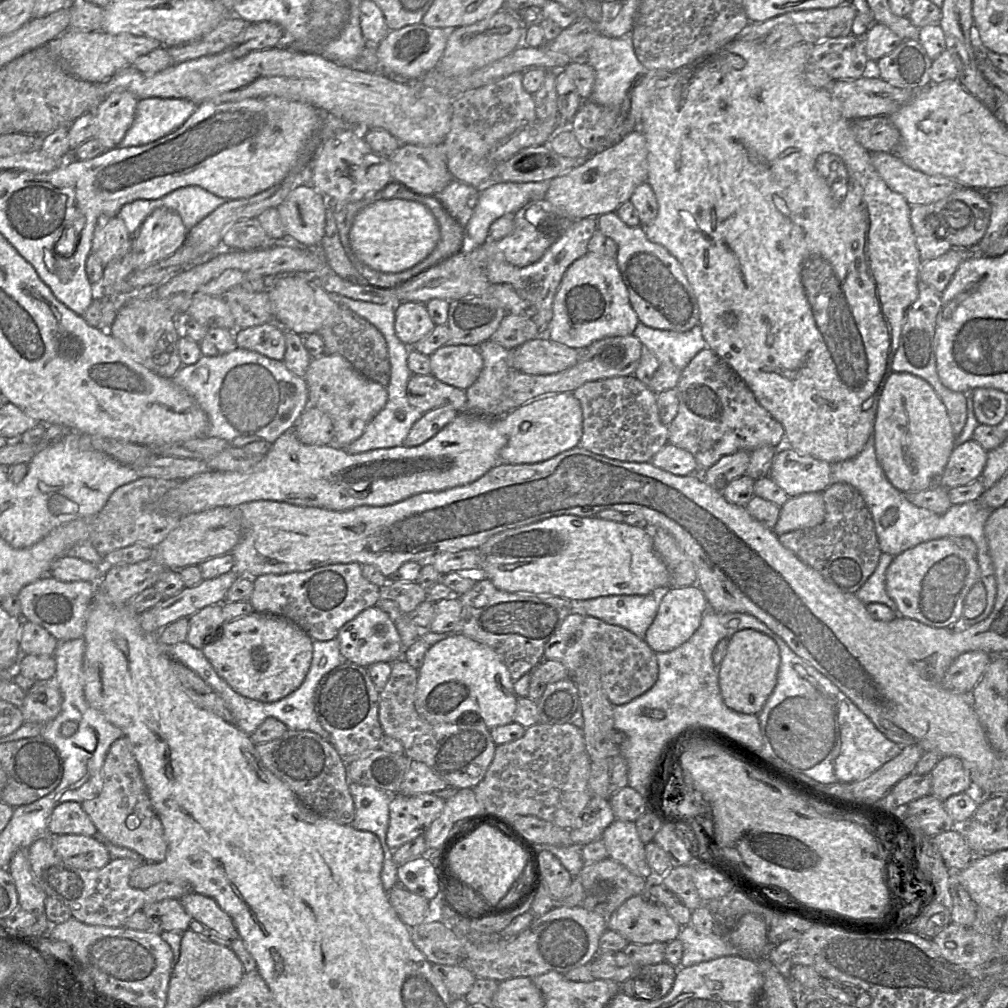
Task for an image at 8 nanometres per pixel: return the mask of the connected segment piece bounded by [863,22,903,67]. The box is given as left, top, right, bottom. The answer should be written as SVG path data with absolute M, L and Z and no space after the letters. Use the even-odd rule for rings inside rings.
M873 23L863 37L866 55L873 64L891 53L903 40L884 24Z

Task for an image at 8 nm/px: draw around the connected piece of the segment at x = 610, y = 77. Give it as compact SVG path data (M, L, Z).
M631 33L619 38L595 36L585 51L585 59L579 61L586 62L595 71L595 82L589 100L608 107L621 106L637 78L647 72L635 55Z

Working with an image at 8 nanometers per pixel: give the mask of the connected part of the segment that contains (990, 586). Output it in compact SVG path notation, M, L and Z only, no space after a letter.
M874 433L869 437L862 451L851 459L831 464L832 483L846 483L853 486L863 497L874 522L880 550L897 556L920 543L939 538L968 537L976 544L977 562L980 567L980 580L986 590L986 607L974 619L962 619L955 626L969 627L985 620L994 607L997 596L997 579L984 534L984 525L993 510L985 507L978 500L952 505L942 514L910 503L905 493L896 489L887 479L879 464L875 451Z

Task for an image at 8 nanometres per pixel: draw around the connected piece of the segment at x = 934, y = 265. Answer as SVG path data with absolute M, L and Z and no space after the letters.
M952 248L940 257L923 262L919 272L919 280L938 293L943 293L959 265L972 255L973 251L975 250Z

